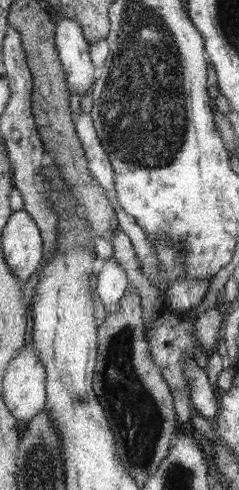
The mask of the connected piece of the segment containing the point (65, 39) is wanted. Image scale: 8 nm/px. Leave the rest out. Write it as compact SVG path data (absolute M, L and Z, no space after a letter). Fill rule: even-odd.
M74 17L60 18L54 34L55 48L62 68L67 74L70 92L83 97L96 80L96 70L90 58L90 44L85 40L82 28Z

